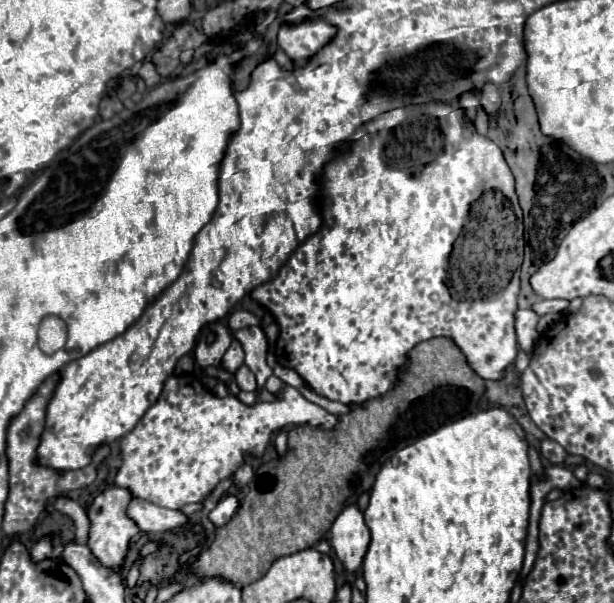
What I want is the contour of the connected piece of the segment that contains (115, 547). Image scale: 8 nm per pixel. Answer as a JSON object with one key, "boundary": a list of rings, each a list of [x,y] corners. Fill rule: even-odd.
{"boundary":[[[108,485],[86,507],[86,515],[90,519],[88,547],[92,549],[92,553],[98,557],[98,561],[102,565],[106,565],[108,569],[114,569],[114,571],[120,571],[120,567],[124,563],[124,555],[128,551],[128,541],[132,539],[132,535],[140,533],[138,525],[134,525],[134,521],[126,513],[126,505],[130,503],[130,499],[132,499],[132,493],[128,489],[122,489],[122,487],[116,487],[116,485]]]}

